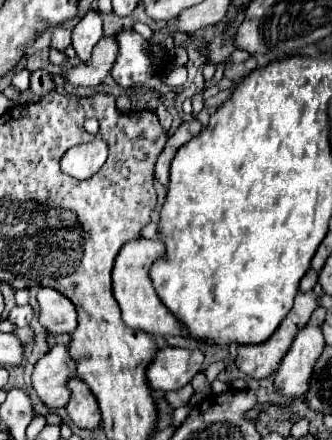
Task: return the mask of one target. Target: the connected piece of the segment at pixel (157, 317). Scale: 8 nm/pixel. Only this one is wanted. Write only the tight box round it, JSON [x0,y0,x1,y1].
[113,239,185,335]

